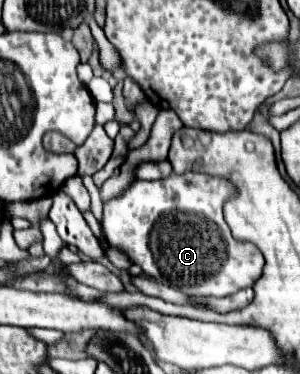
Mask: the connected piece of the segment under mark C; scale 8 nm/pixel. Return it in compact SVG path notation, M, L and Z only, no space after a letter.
M186 172L186 174L180 174L180 176L170 174L168 178L164 178L164 180L154 180L154 182L136 180L136 182L124 192L122 198L112 200L112 202L108 202L108 204L104 206L104 222L102 222L102 228L104 228L104 234L106 234L108 244L124 250L124 252L130 256L130 260L144 270L146 276L150 276L150 278L166 284L166 286L172 286L172 288L176 288L176 290L180 290L180 292L184 292L184 294L188 294L188 296L218 296L218 298L222 298L222 296L234 294L234 292L238 292L238 290L242 290L242 288L254 286L254 282L260 278L262 266L264 266L264 258L262 258L260 250L258 250L256 246L248 244L248 242L236 242L236 240L232 238L230 230L228 230L228 224L224 222L222 204L224 204L224 198L230 198L230 196L232 196L232 186L230 186L230 182L224 182L224 180L220 180L220 178L212 178L212 176L200 174L200 172Z

